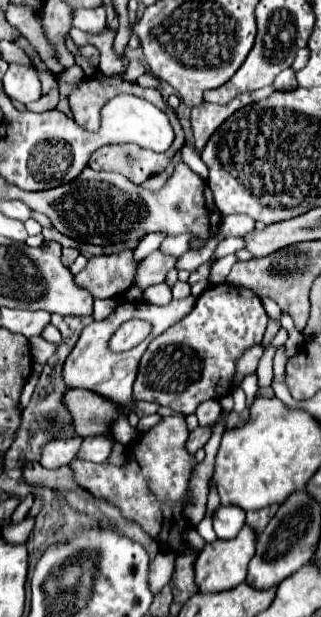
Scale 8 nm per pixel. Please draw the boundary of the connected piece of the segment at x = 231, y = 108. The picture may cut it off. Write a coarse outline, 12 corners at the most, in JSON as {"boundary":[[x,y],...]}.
{"boundary":[[274,86],[240,94],[220,106],[204,102],[191,111],[194,146],[206,146],[214,130],[236,110],[268,98]]}

